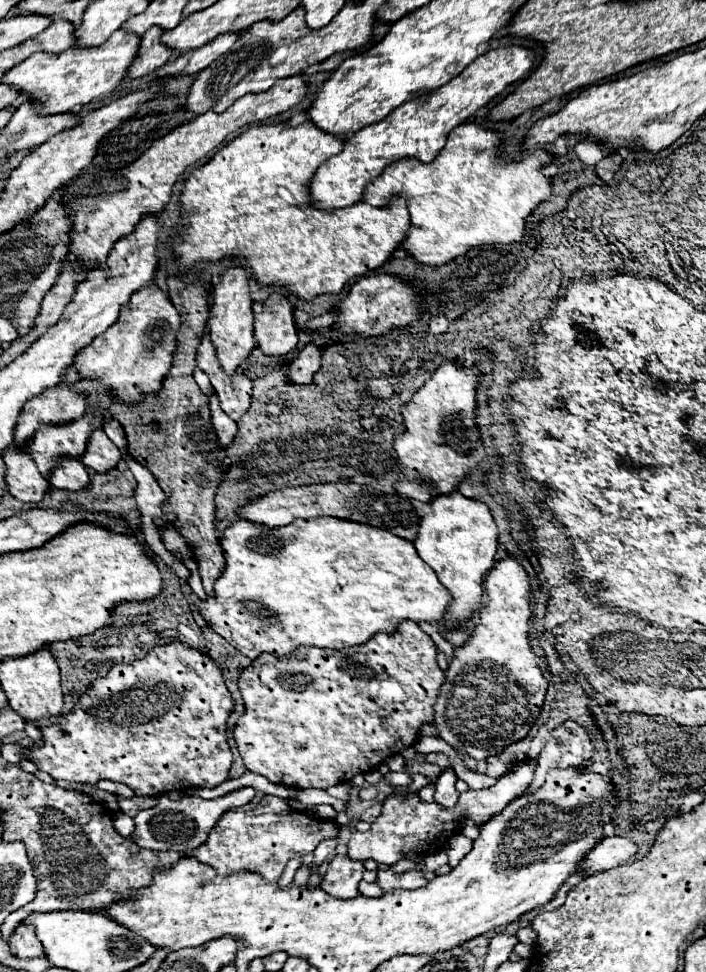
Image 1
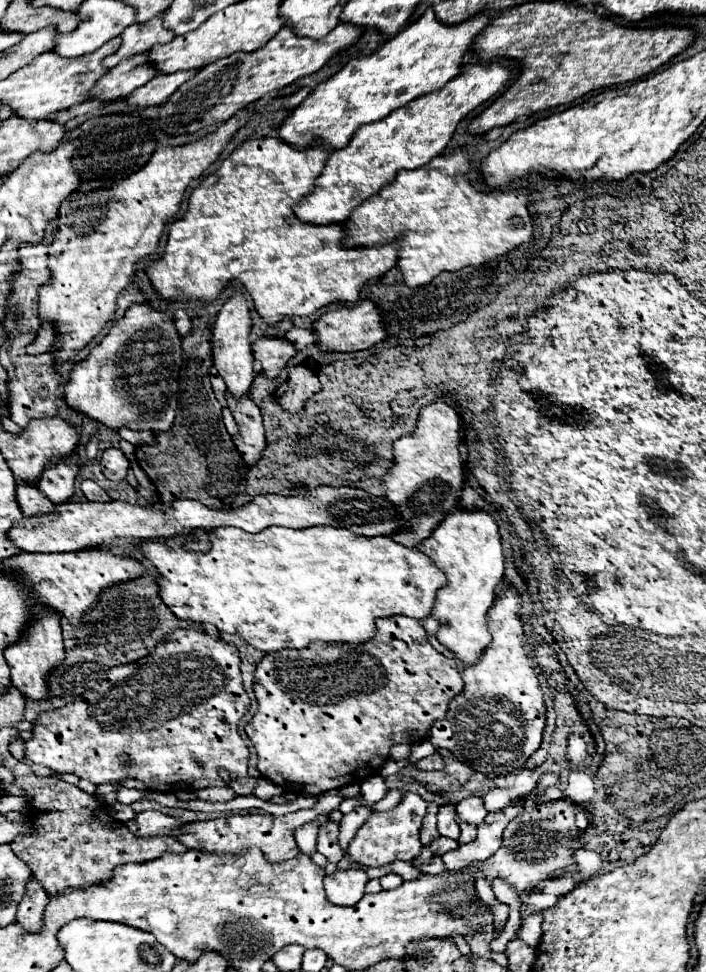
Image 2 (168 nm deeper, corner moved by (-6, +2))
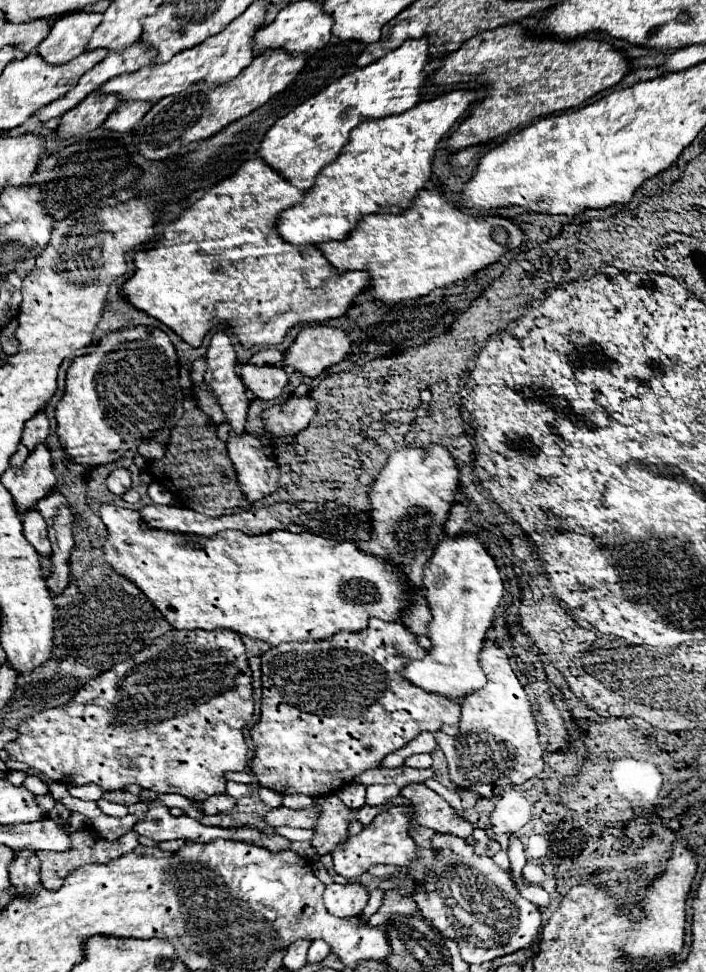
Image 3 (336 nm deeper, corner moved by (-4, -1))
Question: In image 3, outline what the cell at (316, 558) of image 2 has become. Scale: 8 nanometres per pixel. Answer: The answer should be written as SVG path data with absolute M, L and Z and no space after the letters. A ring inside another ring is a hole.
M101 505L99 513L109 531L107 545L103 547L105 561L113 571L135 583L173 629L233 629L271 645L325 639L339 631L365 629L371 615L383 621L397 621L409 597L405 575L395 565L361 553L349 541L331 541L315 533L297 535L291 531L273 531L257 537L241 531L221 531L213 537L201 537L153 529L133 509Z

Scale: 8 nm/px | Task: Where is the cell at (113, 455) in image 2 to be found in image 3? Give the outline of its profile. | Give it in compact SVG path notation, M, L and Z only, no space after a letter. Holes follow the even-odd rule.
M115 469L111 475L109 475L109 479L107 479L107 487L109 487L109 491L111 493L115 493L115 495L123 495L123 493L127 493L129 489L131 489L131 479L129 479L129 471L127 469Z

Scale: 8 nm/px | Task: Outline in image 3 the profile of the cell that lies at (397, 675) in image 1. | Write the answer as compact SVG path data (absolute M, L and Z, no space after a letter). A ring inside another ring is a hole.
M369 619L369 627L363 631L341 631L319 641L281 643L263 653L261 719L251 729L255 743L251 771L261 787L273 789L281 795L303 793L313 799L325 797L337 793L363 771L381 767L389 753L405 747L419 733L439 731L445 723L457 725L461 709L459 701L445 701L443 697L429 695L401 677L405 665L425 657L425 653L427 651L417 643L415 635L405 629L405 625L381 619Z

